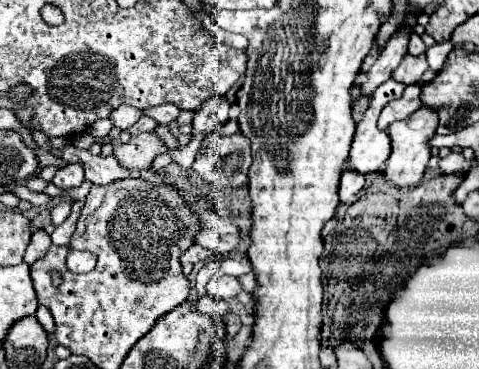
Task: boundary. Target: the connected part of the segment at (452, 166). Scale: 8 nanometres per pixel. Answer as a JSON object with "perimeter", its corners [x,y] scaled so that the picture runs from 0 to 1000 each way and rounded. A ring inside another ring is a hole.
{"perimeter":[[[944,412],[944,417],[927,423],[927,428],[919,428],[914,450],[919,450],[919,461],[923,461],[927,472],[960,466],[960,461],[965,461],[965,423],[960,423],[960,417],[952,417],[952,412]]]}

